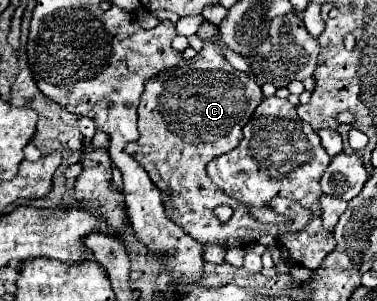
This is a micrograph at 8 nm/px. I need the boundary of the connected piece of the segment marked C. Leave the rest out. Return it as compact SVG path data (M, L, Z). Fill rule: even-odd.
M206 44L202 48L202 52L198 52L194 56L194 60L180 62L178 66L174 66L174 76L172 76L172 68L168 68L162 74L158 74L146 82L146 88L142 92L140 106L138 106L140 138L138 138L138 150L136 150L134 158L148 172L154 186L162 192L160 196L162 196L162 204L164 204L168 218L200 244L218 244L228 250L234 246L242 248L242 246L256 244L260 234L272 234L276 238L284 232L284 226L258 224L248 214L246 206L242 206L240 202L236 202L228 194L224 194L206 174L206 164L212 158L222 156L240 144L242 128L246 126L246 122L250 120L252 112L262 102L262 98L264 98L264 94L262 94L258 82L254 78L250 78L246 72L232 68L228 64L228 60L224 58L222 50L218 48L218 44ZM220 204L228 204L234 210L234 216L224 224L218 218L214 218L214 214L212 214L212 210Z

